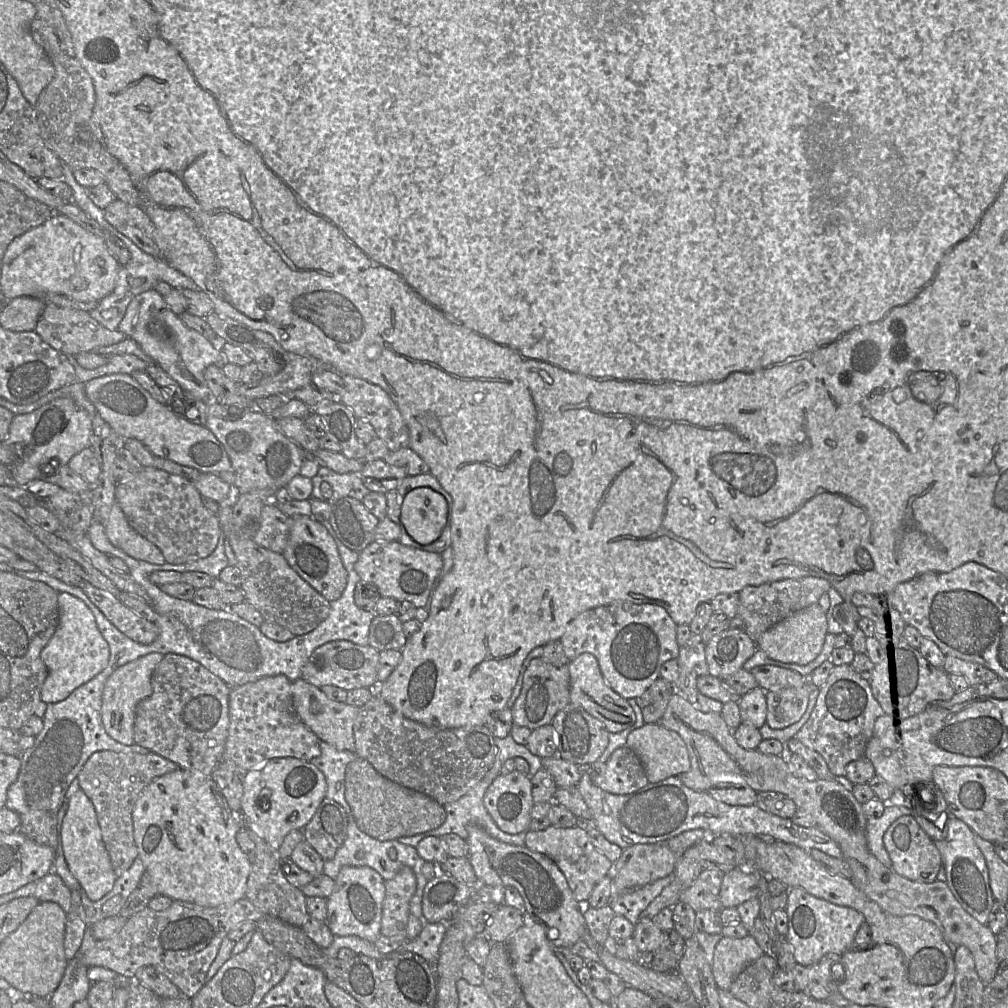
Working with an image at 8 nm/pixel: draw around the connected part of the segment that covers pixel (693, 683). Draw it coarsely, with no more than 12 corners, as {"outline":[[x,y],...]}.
{"outline":[[692,633],[680,647],[676,691],[702,712],[723,703],[697,689],[709,674],[705,644]]}

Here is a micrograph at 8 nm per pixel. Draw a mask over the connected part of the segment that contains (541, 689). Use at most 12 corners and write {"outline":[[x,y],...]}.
{"outline":[[540,657],[524,672],[513,724],[551,724],[570,703],[568,665]]}

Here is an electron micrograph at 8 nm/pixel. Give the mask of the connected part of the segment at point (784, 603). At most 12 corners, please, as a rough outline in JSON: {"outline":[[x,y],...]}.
{"outline":[[802,577],[746,586],[737,615],[755,643],[831,584]]}

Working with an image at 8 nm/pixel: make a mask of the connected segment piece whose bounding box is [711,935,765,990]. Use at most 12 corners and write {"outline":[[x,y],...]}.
{"outline":[[722,937],[711,965],[715,983],[729,990],[765,953],[756,940]]}

